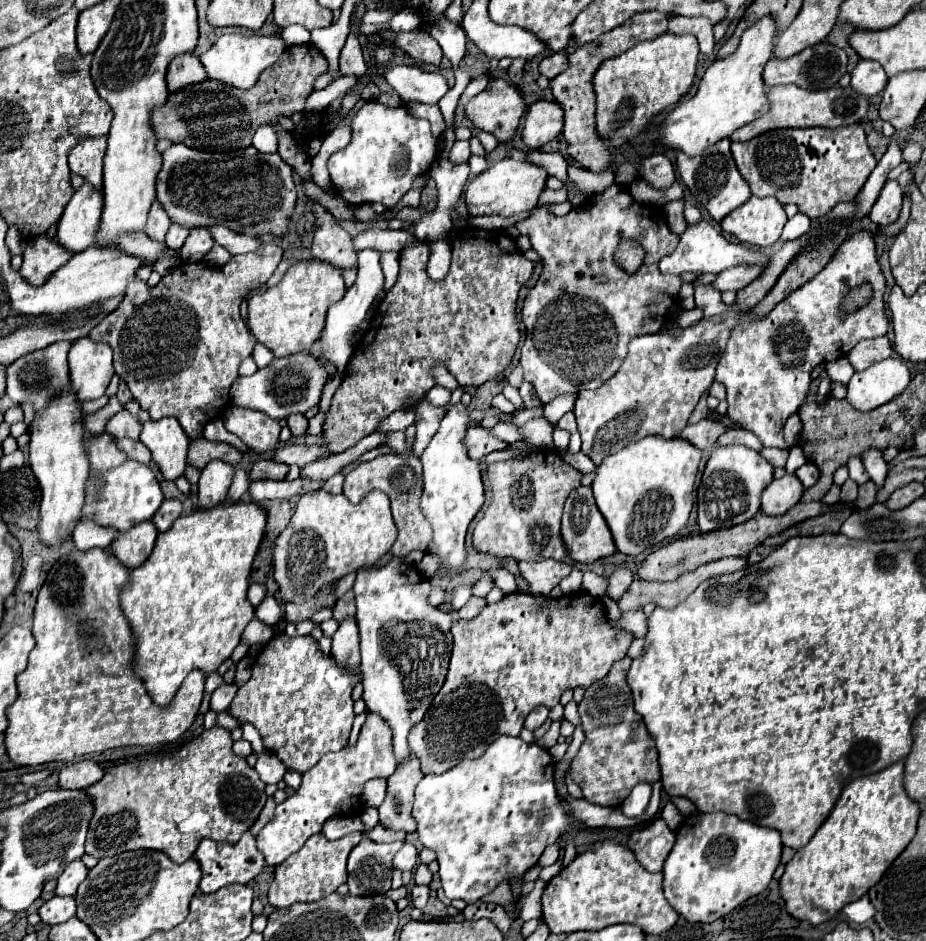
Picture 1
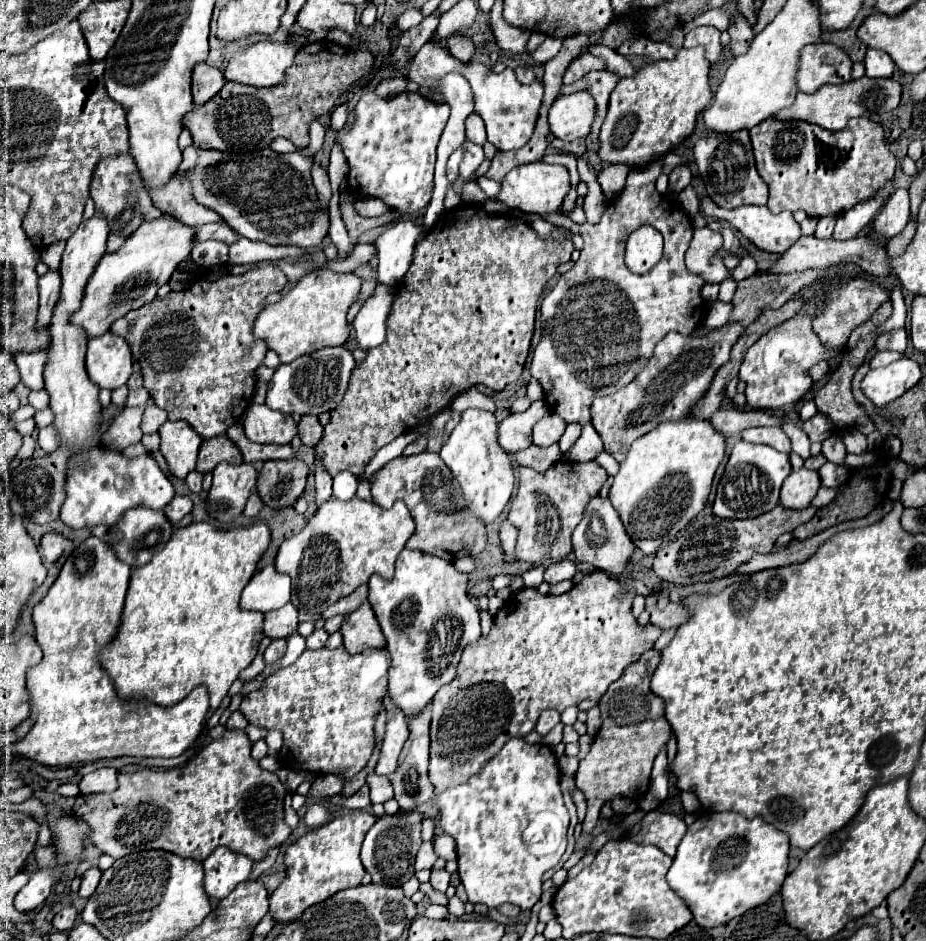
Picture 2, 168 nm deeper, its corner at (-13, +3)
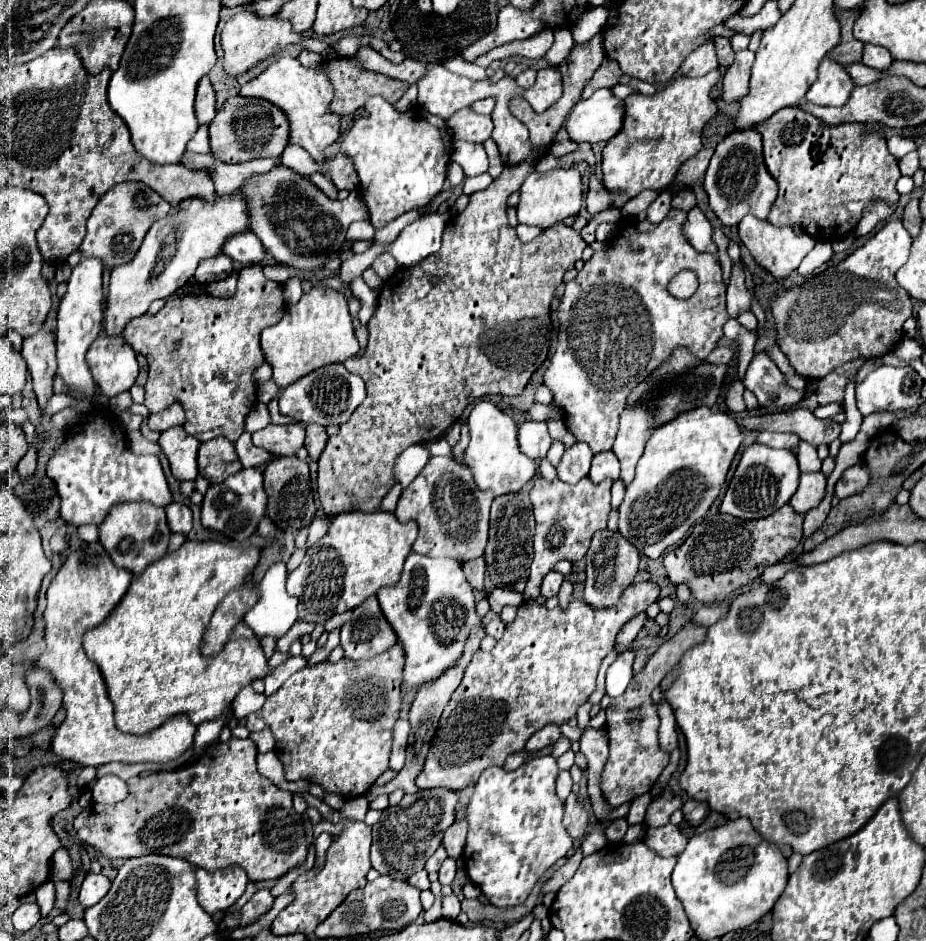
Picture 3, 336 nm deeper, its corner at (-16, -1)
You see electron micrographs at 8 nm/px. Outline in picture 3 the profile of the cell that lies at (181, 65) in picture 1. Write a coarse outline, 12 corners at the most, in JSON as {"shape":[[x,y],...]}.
{"shape":[[208,76],[198,82],[196,116],[210,124],[216,114],[216,94]]}

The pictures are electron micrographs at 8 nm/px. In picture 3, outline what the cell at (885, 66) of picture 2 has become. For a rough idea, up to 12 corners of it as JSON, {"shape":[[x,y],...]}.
{"shape":[[864,46],[862,64],[874,70],[888,70],[892,56],[886,48]]}

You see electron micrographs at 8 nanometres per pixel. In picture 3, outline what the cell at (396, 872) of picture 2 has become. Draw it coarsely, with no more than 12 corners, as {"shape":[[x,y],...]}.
{"shape":[[456,792],[404,796],[372,826],[372,868],[422,870],[454,822]]}

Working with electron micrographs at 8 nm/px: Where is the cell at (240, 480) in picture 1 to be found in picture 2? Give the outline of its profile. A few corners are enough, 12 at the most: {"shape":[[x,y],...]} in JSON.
{"shape":[[257,492],[251,494],[247,506],[245,516],[253,518],[259,514],[263,508],[261,498]]}

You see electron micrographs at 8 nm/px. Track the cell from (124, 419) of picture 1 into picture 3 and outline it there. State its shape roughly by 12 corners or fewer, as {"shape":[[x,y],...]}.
{"shape":[[172,404],[164,412],[150,414],[148,426],[164,432],[184,424],[184,410]]}

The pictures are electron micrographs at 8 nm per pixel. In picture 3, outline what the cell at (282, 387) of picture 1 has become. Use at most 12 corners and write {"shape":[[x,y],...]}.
{"shape":[[344,364],[286,386],[280,414],[344,424],[366,396]]}

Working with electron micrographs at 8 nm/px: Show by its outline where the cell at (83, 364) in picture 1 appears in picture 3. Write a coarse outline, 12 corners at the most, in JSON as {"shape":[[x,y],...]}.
{"shape":[[100,336],[86,354],[108,398],[130,390],[136,352],[122,336]]}

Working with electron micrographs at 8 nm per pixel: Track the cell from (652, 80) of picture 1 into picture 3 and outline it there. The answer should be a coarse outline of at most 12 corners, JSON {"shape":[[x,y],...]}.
{"shape":[[720,72],[624,98],[604,186],[664,190],[702,150]]}

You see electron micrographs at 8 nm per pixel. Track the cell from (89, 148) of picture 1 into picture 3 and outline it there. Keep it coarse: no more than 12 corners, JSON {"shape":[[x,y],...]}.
{"shape":[[142,182],[114,184],[88,218],[82,256],[132,260],[170,204]]}

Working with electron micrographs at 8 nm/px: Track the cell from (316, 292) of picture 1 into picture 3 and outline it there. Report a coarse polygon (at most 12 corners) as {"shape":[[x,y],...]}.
{"shape":[[320,284],[260,344],[286,388],[360,350],[348,298]]}

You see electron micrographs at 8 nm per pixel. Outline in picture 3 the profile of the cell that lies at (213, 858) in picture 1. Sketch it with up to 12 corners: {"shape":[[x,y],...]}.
{"shape":[[196,868],[198,902],[208,912],[232,906],[248,884],[244,868]]}

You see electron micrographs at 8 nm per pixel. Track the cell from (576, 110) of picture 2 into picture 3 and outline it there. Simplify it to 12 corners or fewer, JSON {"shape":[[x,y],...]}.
{"shape":[[608,88],[576,102],[566,120],[572,142],[606,142],[624,118]]}

